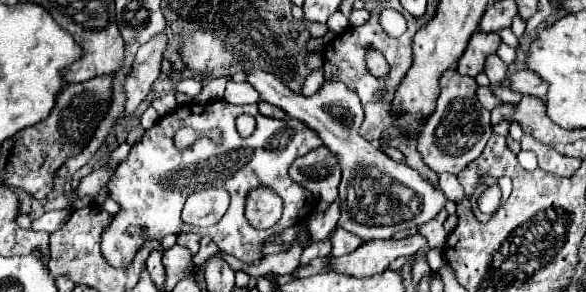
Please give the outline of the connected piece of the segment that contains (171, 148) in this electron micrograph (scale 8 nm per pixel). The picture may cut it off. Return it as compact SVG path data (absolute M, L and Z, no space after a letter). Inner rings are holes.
M215 100L215 102L209 102L209 104L193 104L191 102L191 104L177 106L177 110L173 110L167 116L163 116L151 130L145 130L145 134L139 140L139 144L135 144L131 148L125 164L123 162L119 164L117 172L113 174L111 182L107 184L109 196L121 206L121 212L113 216L111 224L103 232L103 242L101 242L103 258L113 268L127 268L127 264L133 262L135 254L139 252L139 248L147 240L163 240L167 234L195 232L199 236L209 236L219 246L219 250L235 256L237 260L241 260L245 264L255 264L255 260L261 260L265 256L263 248L265 248L267 238L277 236L277 234L285 232L291 226L297 226L305 216L309 216L313 212L315 198L311 196L311 192L307 192L307 188L303 188L301 184L291 180L289 164L293 164L299 156L305 156L307 152L319 148L321 144L323 144L323 140L319 140L319 136L315 136L315 132L311 132L311 128L307 128L301 120L295 120L295 118L273 120L273 118L261 116L259 110L257 110L257 104L233 106L233 104L227 104L223 100ZM239 114L251 114L257 120L257 128L255 128L253 136L249 136L249 138L241 138L239 136L239 132L235 128L235 118ZM185 126L193 128L197 132L207 132L207 130L219 128L221 130L221 142L213 142L211 138L197 138L189 148L177 150L173 136L175 136L177 128L185 128ZM211 186L221 186L223 190L227 190L231 194L231 204L229 204L229 210L225 212L225 216L215 226L209 226L209 228L195 228L195 226L185 224L181 220L181 210L183 210L183 204L185 204L187 196L191 196L193 192L199 192L201 188L211 188ZM257 186L273 188L273 192L281 196L283 206L285 206L281 220L273 228L269 228L269 230L257 230L245 218L245 198Z

